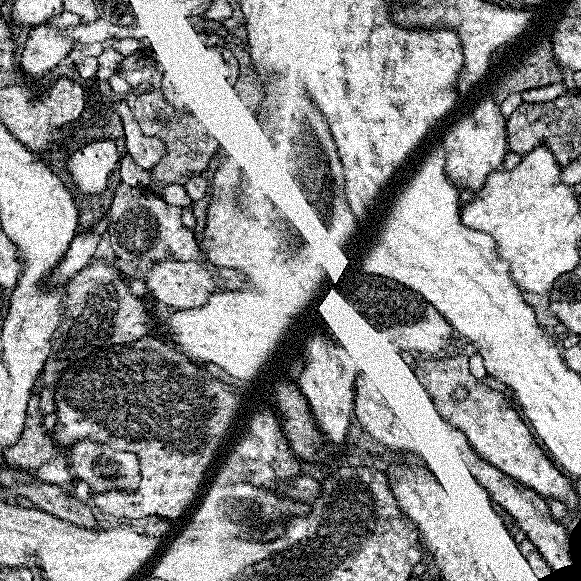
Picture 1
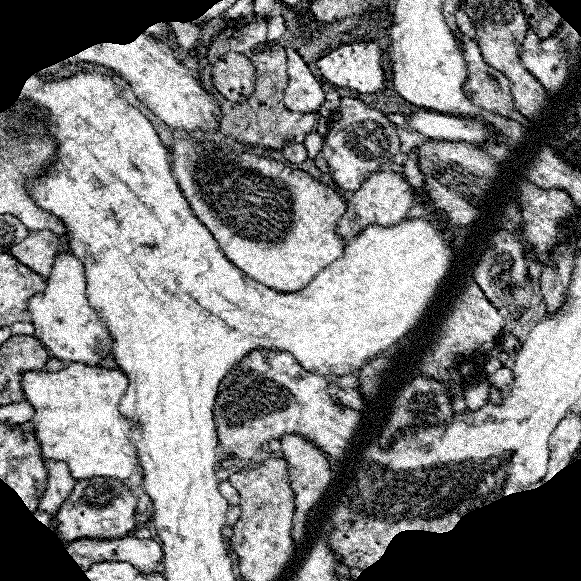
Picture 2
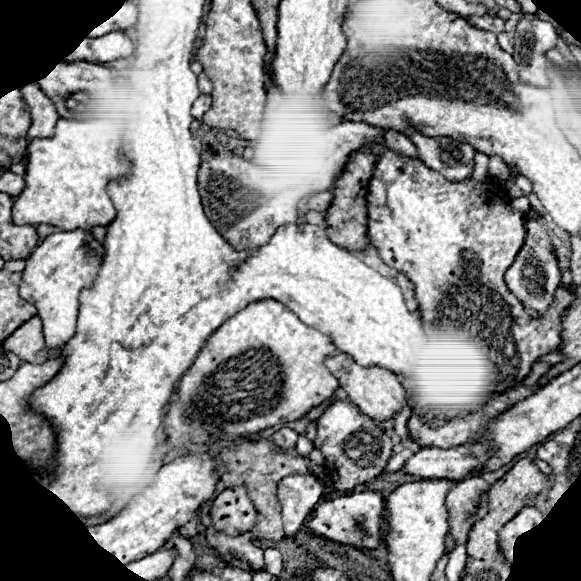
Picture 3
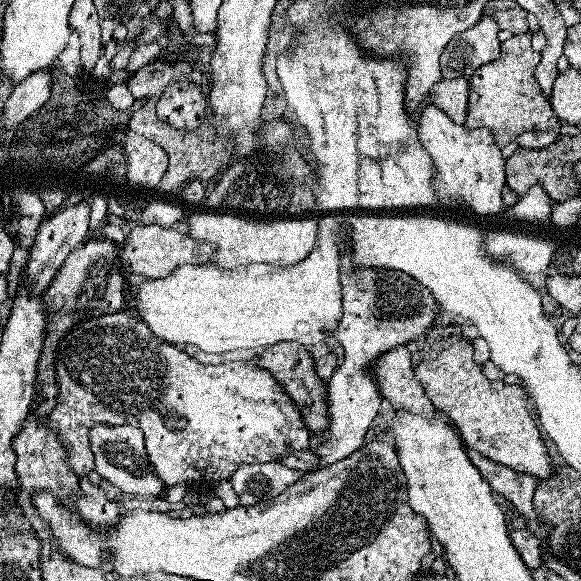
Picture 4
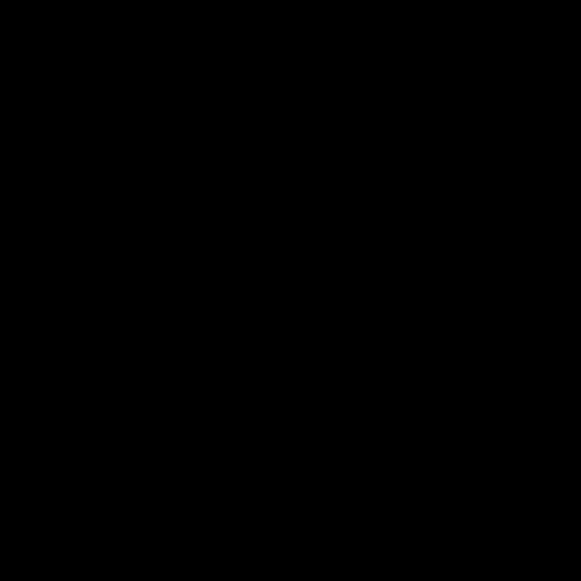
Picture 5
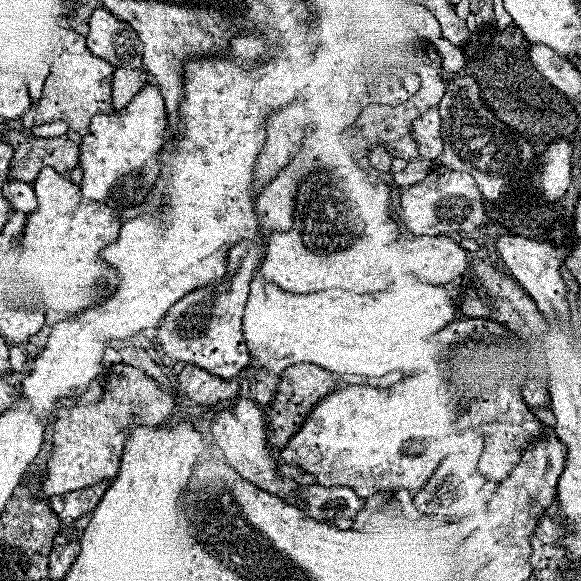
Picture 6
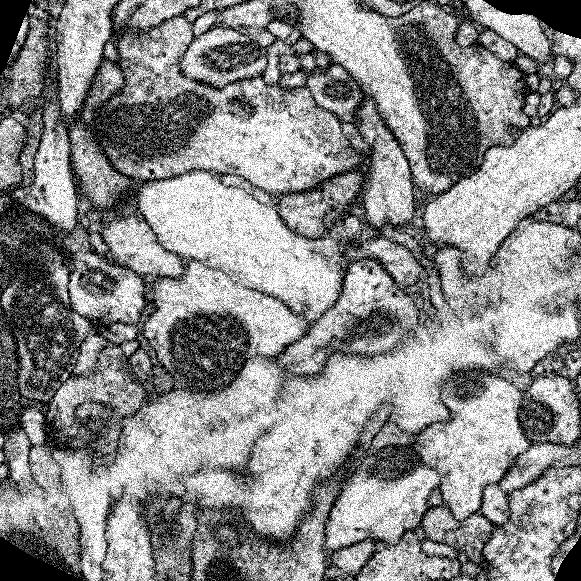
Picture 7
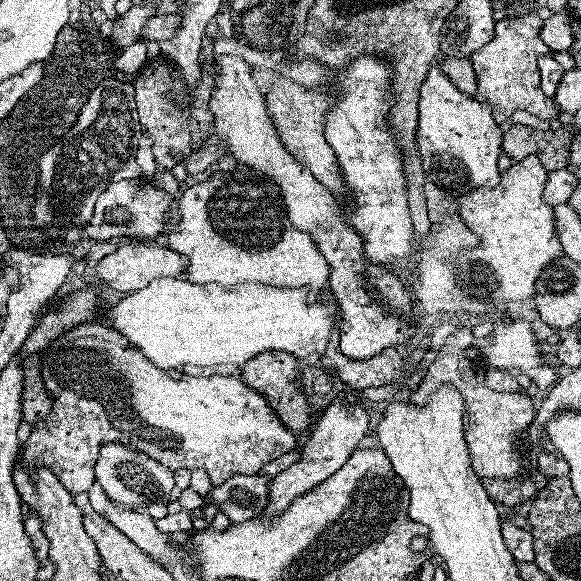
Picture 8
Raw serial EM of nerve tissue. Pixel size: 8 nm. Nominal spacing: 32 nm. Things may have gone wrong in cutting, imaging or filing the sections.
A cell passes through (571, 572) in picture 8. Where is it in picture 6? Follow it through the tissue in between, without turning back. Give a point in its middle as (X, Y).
(13, 556)

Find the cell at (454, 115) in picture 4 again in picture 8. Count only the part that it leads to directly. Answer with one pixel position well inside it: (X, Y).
(459, 72)

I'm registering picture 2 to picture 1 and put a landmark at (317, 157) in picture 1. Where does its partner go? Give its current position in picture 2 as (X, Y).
(204, 192)

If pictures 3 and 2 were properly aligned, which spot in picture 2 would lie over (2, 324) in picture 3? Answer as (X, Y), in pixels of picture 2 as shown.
(10, 270)

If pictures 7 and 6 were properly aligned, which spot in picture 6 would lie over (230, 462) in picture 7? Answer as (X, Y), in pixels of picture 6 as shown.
(277, 112)

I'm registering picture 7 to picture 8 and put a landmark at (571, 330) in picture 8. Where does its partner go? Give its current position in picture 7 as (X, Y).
(569, 380)

